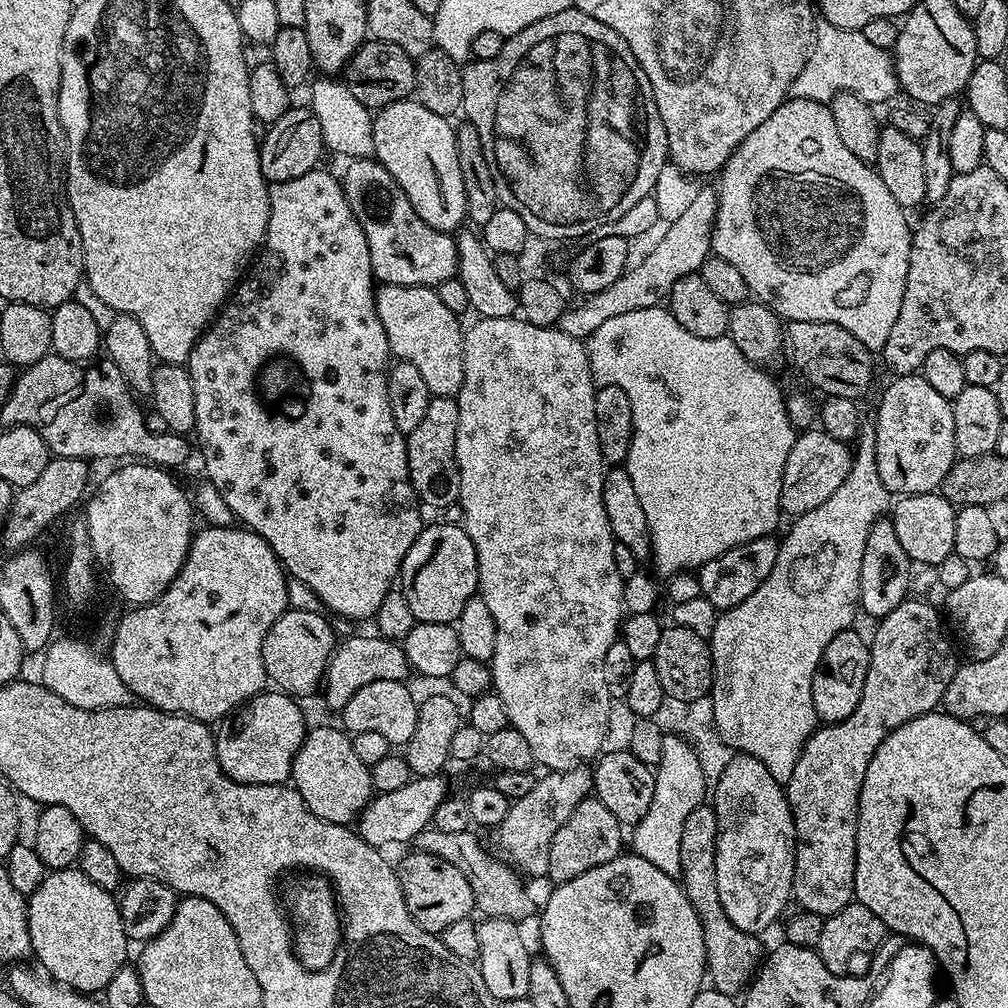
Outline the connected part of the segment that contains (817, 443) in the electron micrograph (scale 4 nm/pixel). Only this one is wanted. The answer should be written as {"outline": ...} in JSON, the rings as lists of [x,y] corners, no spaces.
{"outline":[[[823,430],[803,432],[797,435],[794,446],[786,458],[786,470],[782,474],[782,494],[780,495],[780,511],[785,517],[795,518],[814,510],[814,506],[822,506],[842,482],[846,482],[846,474],[852,469],[853,449],[845,441],[830,438]]]}

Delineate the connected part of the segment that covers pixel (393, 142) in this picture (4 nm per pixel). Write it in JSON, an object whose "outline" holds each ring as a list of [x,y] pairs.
{"outline":[[[415,98],[390,102],[375,113],[372,122],[374,159],[406,190],[410,206],[418,210],[418,218],[434,230],[455,233],[467,217],[466,191],[461,167],[458,166],[458,142],[453,121],[426,110]]]}

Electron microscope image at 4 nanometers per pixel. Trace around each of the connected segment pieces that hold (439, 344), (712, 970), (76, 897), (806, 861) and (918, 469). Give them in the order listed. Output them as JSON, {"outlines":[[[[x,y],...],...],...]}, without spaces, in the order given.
{"outlines":[[[[380,284],[376,288],[376,309],[382,330],[386,330],[389,353],[415,366],[432,396],[456,397],[464,377],[464,328],[461,317],[442,302],[439,291],[432,286]]],[[[699,808],[686,818],[681,835],[681,867],[680,875],[681,888],[690,898],[698,914],[699,921],[702,922],[703,945],[706,946],[707,962],[705,971],[709,983],[713,984],[713,991],[719,995],[735,997],[739,995],[751,983],[754,973],[759,969],[762,960],[760,952],[761,940],[755,933],[738,930],[726,912],[722,909],[721,899],[718,896],[717,886],[717,866],[716,866],[716,844],[717,844],[717,818],[715,812],[710,808]]],[[[73,866],[49,871],[41,885],[27,897],[26,903],[32,950],[35,959],[40,959],[40,964],[45,969],[40,968],[53,980],[78,992],[103,993],[110,980],[129,959],[127,956],[130,941],[122,926],[117,897],[102,886],[94,886],[94,882],[90,882],[90,878],[86,878],[79,867]]],[[[905,598],[898,607],[890,610],[890,614],[883,616],[879,623],[877,623],[880,625],[877,626],[876,633],[870,636],[868,673],[866,674],[866,682],[862,686],[862,698],[858,698],[858,706],[854,706],[854,714],[850,714],[850,718],[846,718],[837,724],[824,724],[823,726],[817,727],[816,731],[812,733],[812,737],[805,742],[798,762],[794,762],[794,774],[790,774],[790,782],[786,786],[788,805],[792,811],[792,821],[794,822],[794,830],[796,831],[796,861],[794,862],[794,878],[792,879],[792,896],[801,904],[803,911],[813,912],[825,918],[838,914],[838,910],[842,910],[847,904],[853,903],[856,895],[856,891],[854,890],[854,870],[856,869],[858,806],[860,805],[860,795],[862,794],[862,782],[866,778],[866,766],[870,766],[870,758],[874,758],[874,750],[878,750],[878,746],[882,746],[882,742],[888,737],[888,733],[893,732],[898,726],[902,726],[906,722],[910,722],[927,712],[937,711],[941,707],[944,695],[946,694],[946,686],[950,686],[950,682],[954,678],[958,667],[958,659],[956,660],[955,654],[952,653],[952,644],[948,641],[947,634],[944,633],[946,624],[938,608],[938,613],[936,613],[934,605],[927,604],[924,600],[912,599]]],[[[922,374],[896,376],[876,408],[878,478],[890,494],[913,496],[937,491],[958,459],[954,442],[952,401],[942,398]]]]}

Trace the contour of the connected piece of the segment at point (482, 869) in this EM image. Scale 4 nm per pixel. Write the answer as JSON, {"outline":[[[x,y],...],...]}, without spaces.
{"outline":[[[429,827],[416,835],[414,848],[417,852],[429,852],[438,858],[446,858],[446,862],[450,862],[450,866],[458,866],[458,870],[462,870],[462,874],[466,874],[466,882],[470,882],[470,890],[474,894],[475,903],[478,903],[479,900],[484,900],[484,898],[480,898],[480,894],[484,894],[484,896],[492,896],[494,894],[494,896],[498,896],[496,900],[500,904],[508,906],[508,912],[514,912],[514,914],[510,914],[510,920],[523,921],[525,917],[522,914],[518,914],[518,912],[525,910],[524,904],[526,904],[527,912],[531,913],[534,908],[534,900],[530,893],[524,889],[523,882],[525,883],[525,881],[522,879],[521,873],[517,872],[512,865],[497,858],[493,853],[492,857],[480,845],[480,840],[475,834],[477,835],[472,830],[462,834],[442,834],[442,830]]]}

